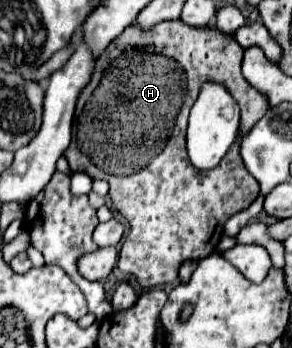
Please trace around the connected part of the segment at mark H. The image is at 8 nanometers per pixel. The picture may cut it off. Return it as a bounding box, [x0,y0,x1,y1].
[65,20,269,288]

